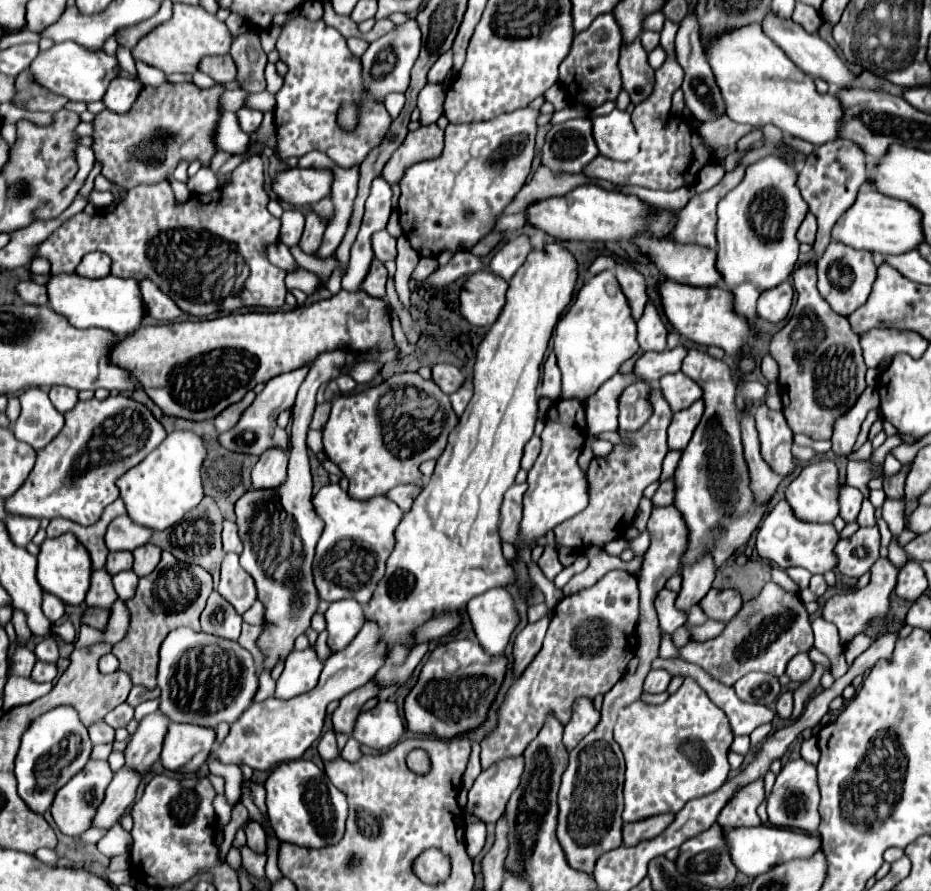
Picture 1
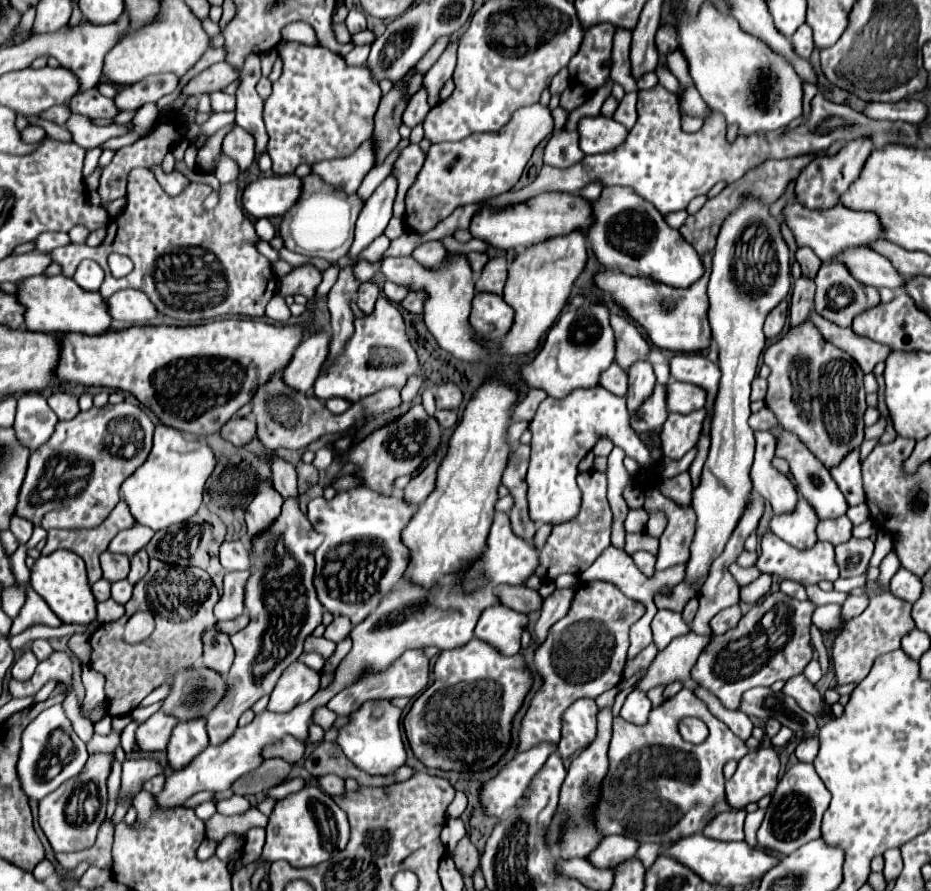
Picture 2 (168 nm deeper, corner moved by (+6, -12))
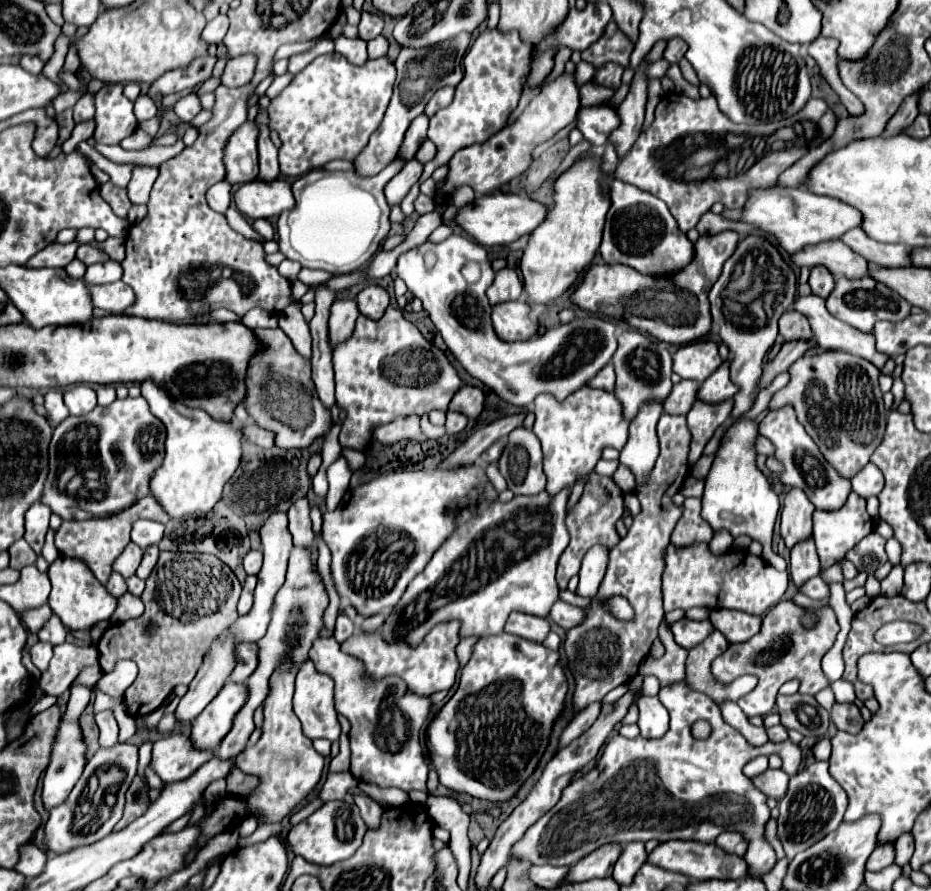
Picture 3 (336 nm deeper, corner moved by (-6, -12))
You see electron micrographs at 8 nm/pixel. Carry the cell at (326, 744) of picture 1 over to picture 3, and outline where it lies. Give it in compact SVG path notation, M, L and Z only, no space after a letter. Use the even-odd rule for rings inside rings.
M353 794L353 802L355 802L357 808L361 810L361 818L365 820L365 824L367 824L369 828L379 826L379 816L381 816L383 808L381 808L375 800L371 800L371 798L363 796L363 794Z

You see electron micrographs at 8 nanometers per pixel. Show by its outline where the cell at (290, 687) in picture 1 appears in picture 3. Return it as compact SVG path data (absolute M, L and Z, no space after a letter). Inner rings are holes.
M307 660L299 672L297 672L297 680L295 680L295 696L293 696L293 710L297 714L297 718L303 724L303 734L311 740L315 738L327 738L327 740L337 740L341 734L341 726L337 722L337 712L333 706L333 680L321 672L315 670L313 662Z

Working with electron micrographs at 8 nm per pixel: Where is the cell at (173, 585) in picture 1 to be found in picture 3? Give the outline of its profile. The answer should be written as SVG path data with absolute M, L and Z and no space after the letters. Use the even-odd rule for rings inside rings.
M161 552L141 594L145 612L135 620L109 626L97 646L103 672L111 672L119 660L133 660L139 666L133 686L123 696L131 716L141 718L151 714L169 698L177 684L187 686L195 678L211 642L239 618L239 594L239 580L213 554ZM149 624L159 626L153 636L145 634Z

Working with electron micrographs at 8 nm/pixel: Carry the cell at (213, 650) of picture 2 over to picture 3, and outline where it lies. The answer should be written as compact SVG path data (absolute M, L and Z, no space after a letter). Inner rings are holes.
M241 642L235 646L235 668L229 674L229 682L245 682L257 666L257 646L251 642Z

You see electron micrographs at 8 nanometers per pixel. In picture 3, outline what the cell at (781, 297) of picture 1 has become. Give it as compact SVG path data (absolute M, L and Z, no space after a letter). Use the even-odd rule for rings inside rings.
M787 310L779 318L779 334L785 340L791 340L791 338L809 338L811 340L811 336L813 336L807 318L797 310Z

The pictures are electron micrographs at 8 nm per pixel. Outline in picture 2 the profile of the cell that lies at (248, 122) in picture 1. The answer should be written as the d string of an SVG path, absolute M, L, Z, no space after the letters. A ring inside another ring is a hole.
M235 128L223 140L223 154L233 158L237 162L239 170L245 172L253 162L255 140L251 138L251 134L245 134L243 128Z

